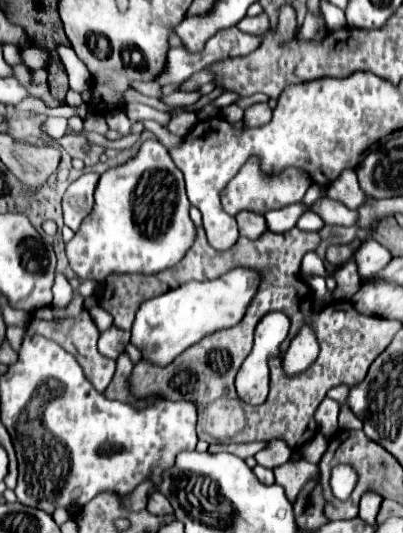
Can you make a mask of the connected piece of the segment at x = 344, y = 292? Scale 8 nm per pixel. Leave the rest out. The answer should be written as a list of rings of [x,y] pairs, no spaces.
[[[350,260],[348,264],[344,264],[342,268],[326,274],[326,276],[332,276],[336,280],[336,288],[334,288],[334,300],[350,300],[358,288],[360,288],[360,280],[358,280],[358,274],[356,274],[356,264]]]

